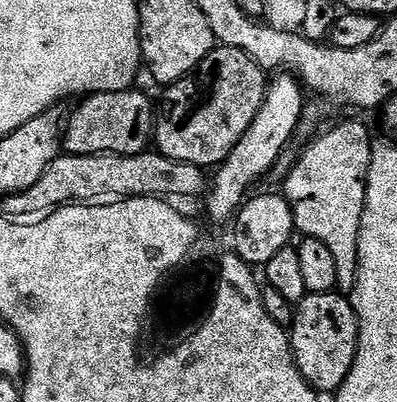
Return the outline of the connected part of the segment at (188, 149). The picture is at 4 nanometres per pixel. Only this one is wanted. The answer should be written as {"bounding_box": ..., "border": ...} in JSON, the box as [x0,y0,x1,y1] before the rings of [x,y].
{"bounding_box":[153,47,268,170],"border":[[[215,47],[190,74],[166,89],[167,101],[156,119],[153,137],[158,155],[204,170],[222,164],[233,146],[241,142],[245,130],[253,126],[261,102],[265,102],[268,83],[268,73],[249,54]]]}

